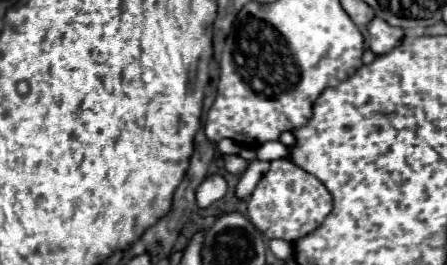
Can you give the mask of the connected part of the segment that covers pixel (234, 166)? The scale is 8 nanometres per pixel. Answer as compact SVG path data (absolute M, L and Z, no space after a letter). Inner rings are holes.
M223 155L223 161L229 173L241 173L247 167L247 161L243 161L239 155Z

